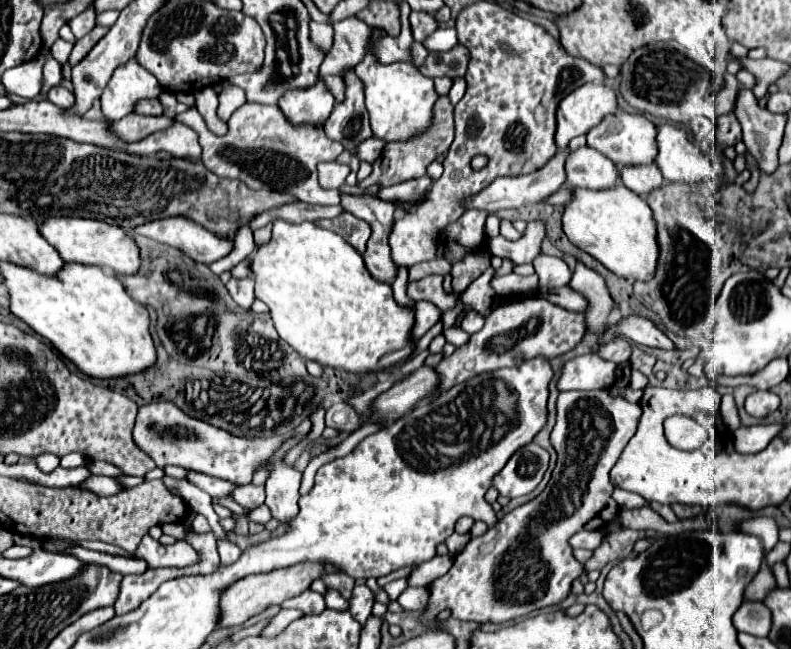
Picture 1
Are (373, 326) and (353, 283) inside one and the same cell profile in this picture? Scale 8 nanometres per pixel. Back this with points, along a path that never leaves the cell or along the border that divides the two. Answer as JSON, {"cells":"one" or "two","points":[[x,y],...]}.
{"cells":"one","points":[[366,303]]}

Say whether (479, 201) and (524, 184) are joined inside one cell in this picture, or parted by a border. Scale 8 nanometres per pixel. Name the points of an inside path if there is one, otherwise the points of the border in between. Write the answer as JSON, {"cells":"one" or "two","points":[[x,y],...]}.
{"cells":"one","points":[[499,185]]}

